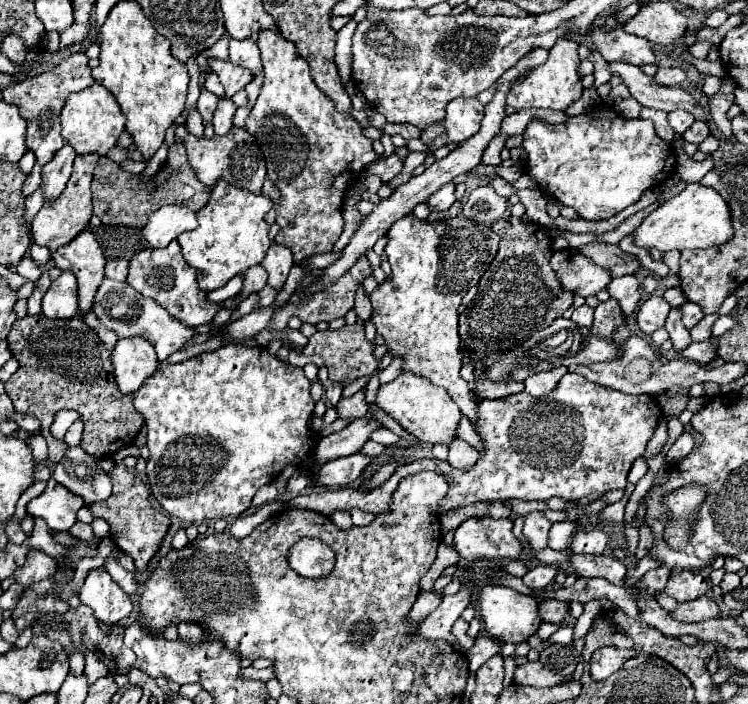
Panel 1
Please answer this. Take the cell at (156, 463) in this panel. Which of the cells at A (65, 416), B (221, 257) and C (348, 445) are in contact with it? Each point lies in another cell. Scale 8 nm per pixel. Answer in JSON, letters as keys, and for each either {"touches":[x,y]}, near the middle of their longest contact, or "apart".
{"A":"apart","B":"apart","C":{"touches":[313,455]}}

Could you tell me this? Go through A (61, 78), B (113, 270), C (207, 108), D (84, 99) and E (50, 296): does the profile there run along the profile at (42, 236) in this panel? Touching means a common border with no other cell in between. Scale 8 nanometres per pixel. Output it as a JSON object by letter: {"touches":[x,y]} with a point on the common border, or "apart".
{"A":"apart","B":"apart","C":"apart","D":{"touches":[89,153]},"E":"apart"}

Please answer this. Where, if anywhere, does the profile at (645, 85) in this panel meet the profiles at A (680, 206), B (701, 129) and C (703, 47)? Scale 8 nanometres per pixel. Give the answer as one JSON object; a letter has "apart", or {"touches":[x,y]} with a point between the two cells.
{"A":"apart","B":{"touches":[705,122]},"C":"apart"}

